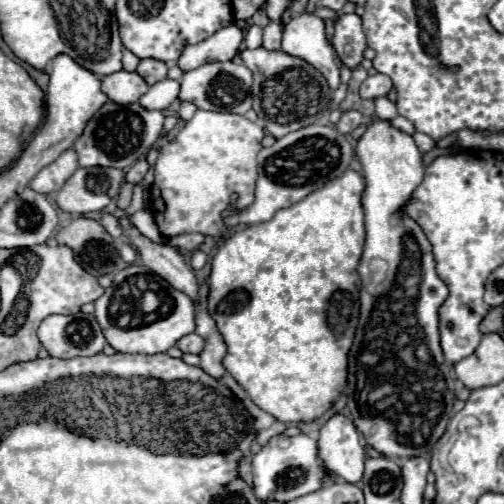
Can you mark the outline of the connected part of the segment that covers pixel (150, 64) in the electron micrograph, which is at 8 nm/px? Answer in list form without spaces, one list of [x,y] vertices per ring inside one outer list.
[[[140,60],[136,72],[146,80],[148,86],[152,86],[152,84],[156,84],[156,82],[160,82],[160,80],[166,78],[168,68],[160,60]]]

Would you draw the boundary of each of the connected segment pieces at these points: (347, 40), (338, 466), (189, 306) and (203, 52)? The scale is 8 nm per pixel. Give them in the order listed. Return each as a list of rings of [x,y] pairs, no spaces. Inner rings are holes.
[[[342,14],[340,20],[336,22],[336,32],[332,38],[336,56],[340,62],[354,70],[362,64],[364,60],[364,50],[366,46],[366,36],[362,32],[362,20],[358,14]]]
[[[334,414],[320,428],[318,450],[326,470],[334,474],[326,480],[346,480],[352,484],[362,480],[366,448],[350,416]]]
[[[128,266],[120,270],[112,284],[104,290],[104,294],[94,302],[96,306],[96,320],[104,332],[104,338],[116,352],[140,352],[140,354],[160,354],[172,348],[182,336],[190,334],[194,330],[194,302],[170,288],[166,280],[162,280],[158,274],[148,270],[146,266]],[[152,290],[160,306],[154,312],[142,312],[142,292]],[[142,318],[142,320],[138,320]]]
[[[230,24],[206,40],[202,40],[194,46],[186,46],[178,60],[178,66],[184,72],[188,72],[206,62],[232,60],[240,52],[242,42],[244,42],[244,32],[236,24]]]

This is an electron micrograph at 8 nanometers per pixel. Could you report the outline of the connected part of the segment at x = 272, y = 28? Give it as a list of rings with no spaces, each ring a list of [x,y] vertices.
[[[270,22],[264,28],[264,48],[266,50],[280,50],[280,42],[282,42],[282,24],[280,22]]]

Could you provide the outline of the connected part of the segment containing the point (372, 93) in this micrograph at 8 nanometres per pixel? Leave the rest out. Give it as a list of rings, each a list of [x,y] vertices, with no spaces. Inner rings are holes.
[[[374,74],[374,76],[368,76],[362,86],[360,86],[360,96],[364,100],[376,100],[376,98],[382,98],[382,96],[388,96],[388,92],[392,90],[392,80],[384,74]]]

